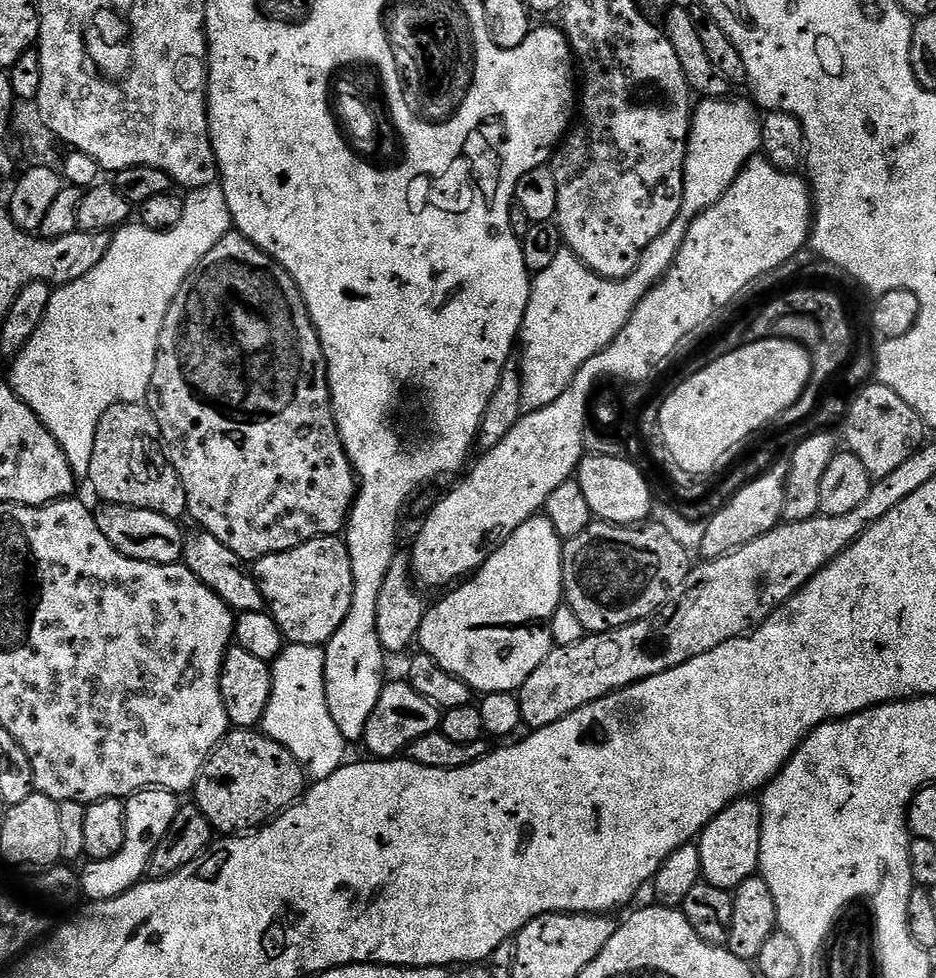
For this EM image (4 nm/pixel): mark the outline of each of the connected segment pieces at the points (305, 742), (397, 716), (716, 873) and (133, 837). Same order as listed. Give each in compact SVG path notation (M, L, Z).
M289 643L280 651L278 658L271 661L270 667L272 693L262 721L263 735L286 746L313 781L330 778L330 774L345 763L346 741L342 730L334 726L334 718L330 718L330 710L326 706L323 647Z
M403 679L385 683L382 694L378 698L378 706L374 706L374 714L366 722L362 747L368 751L369 757L378 760L391 760L407 753L408 747L415 740L426 734L437 731L442 719L441 709L431 704L414 686Z
M752 798L736 800L722 809L700 833L698 847L702 858L702 876L707 883L735 890L742 882L757 875L762 842L762 808L754 801Z
M146 788L127 797L126 834L122 842L122 850L105 860L93 860L85 863L84 873L78 876L78 888L85 901L113 900L129 892L136 884L141 883L148 875L148 867L152 861L158 842L170 830L170 822L174 822L174 814L178 807L178 796L174 792L165 792L163 788Z

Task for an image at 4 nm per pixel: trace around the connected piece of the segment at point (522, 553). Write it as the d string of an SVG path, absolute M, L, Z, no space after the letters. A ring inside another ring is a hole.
M543 514L531 516L518 526L518 530L514 530L514 534L510 534L510 538L506 538L506 542L502 542L502 546L498 546L498 550L494 550L494 554L488 556L482 567L456 586L461 588L453 587L453 592L445 600L425 611L418 637L419 651L434 658L442 670L470 685L473 693L516 692L528 675L542 666L554 647L552 615L562 606L563 557L564 544L548 517Z

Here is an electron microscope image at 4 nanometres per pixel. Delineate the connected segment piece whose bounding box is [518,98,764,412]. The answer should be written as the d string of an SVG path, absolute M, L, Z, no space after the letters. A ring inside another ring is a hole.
M704 98L695 105L692 114L692 132L688 136L682 206L678 210L678 218L674 218L674 222L670 222L669 228L662 230L662 234L658 238L654 238L654 242L650 242L650 246L646 246L634 274L630 274L624 280L607 280L597 272L590 271L573 252L567 250L561 250L558 258L554 258L554 262L547 270L535 273L532 281L532 293L524 315L524 324L520 327L518 337L520 393L525 412L542 410L542 406L550 406L550 402L557 400L562 394L562 390L566 390L566 386L570 386L574 374L578 374L578 370L582 370L582 366L586 366L586 362L590 362L590 358L594 358L594 354L598 354L603 348L610 346L610 342L614 342L614 338L618 338L622 326L626 326L626 322L632 311L638 306L638 302L642 302L644 295L670 270L694 218L698 218L698 214L702 214L707 208L714 206L714 202L718 202L718 198L722 198L722 194L726 194L726 190L734 182L734 178L738 178L738 174L747 166L748 161L761 151L762 126L764 125L762 112L759 112L748 100L732 99L709 100Z

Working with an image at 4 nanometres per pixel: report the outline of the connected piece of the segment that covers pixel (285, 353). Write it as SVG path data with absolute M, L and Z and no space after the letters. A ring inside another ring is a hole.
M238 231L224 235L222 242L198 262L198 266L182 282L174 302L164 319L158 342L158 354L154 362L152 391L148 393L147 407L151 408L160 427L160 439L168 461L174 466L182 486L186 490L187 515L193 516L209 536L218 538L238 558L255 562L264 556L294 550L320 536L340 536L345 531L348 514L356 501L358 481L350 458L344 449L336 419L332 413L332 395L328 389L328 363L320 345L314 322L308 313L306 302L294 282L294 278L274 258L270 258L254 242Z

